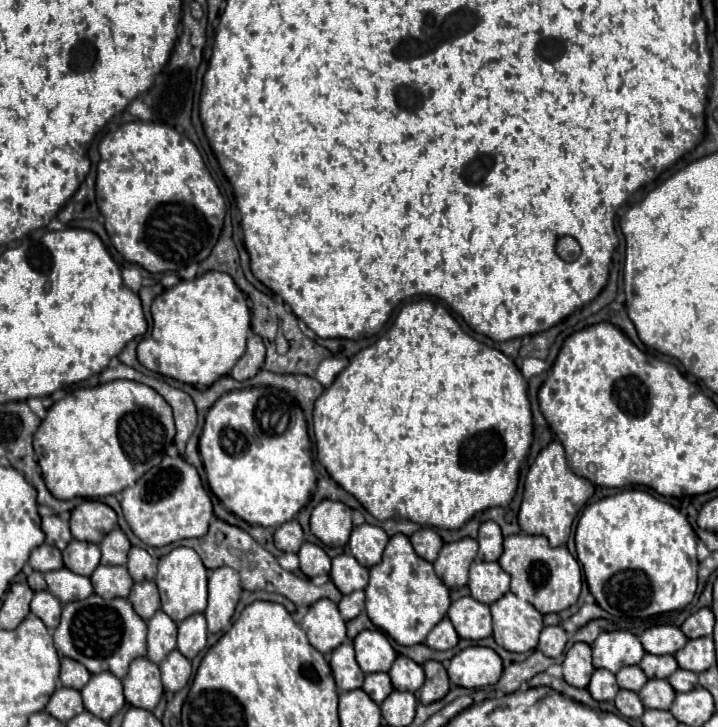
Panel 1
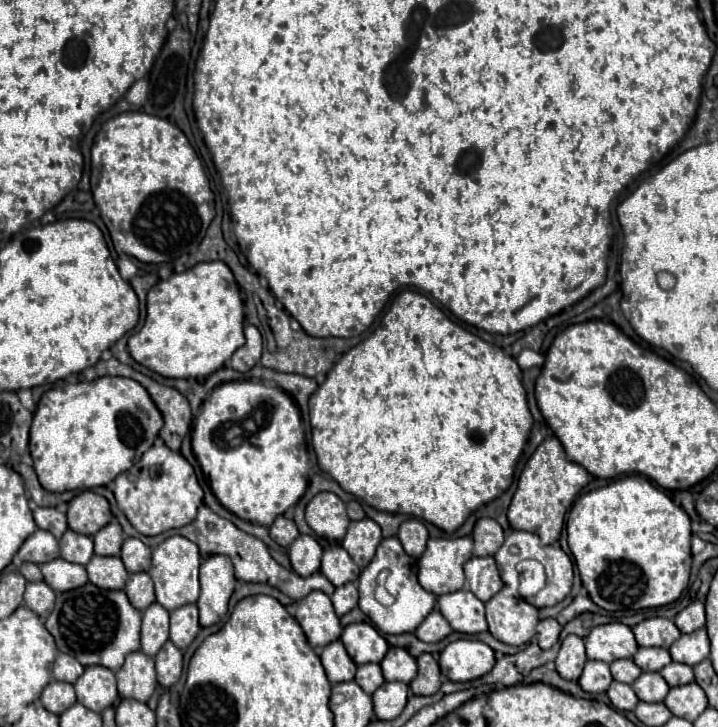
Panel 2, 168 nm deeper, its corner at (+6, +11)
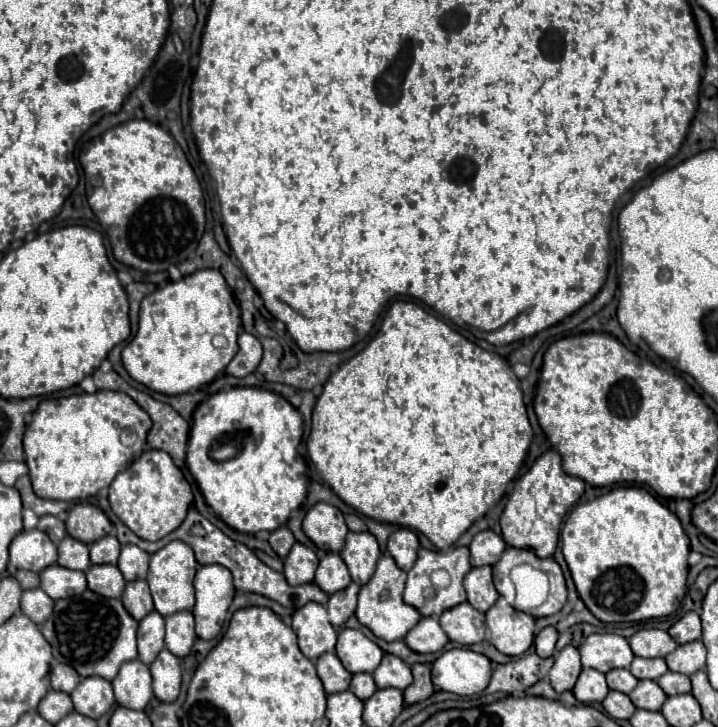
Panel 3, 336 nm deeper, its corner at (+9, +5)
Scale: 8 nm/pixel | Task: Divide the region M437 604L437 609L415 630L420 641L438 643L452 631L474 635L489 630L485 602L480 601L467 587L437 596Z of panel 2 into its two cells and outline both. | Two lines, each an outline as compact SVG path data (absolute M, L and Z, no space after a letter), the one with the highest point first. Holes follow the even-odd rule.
M467 587L437 596L437 604L453 631L474 635L489 630L485 602L480 601Z
M437 608L422 621L415 630L415 634L420 641L425 641L425 643L438 643L448 637L452 631L452 627Z

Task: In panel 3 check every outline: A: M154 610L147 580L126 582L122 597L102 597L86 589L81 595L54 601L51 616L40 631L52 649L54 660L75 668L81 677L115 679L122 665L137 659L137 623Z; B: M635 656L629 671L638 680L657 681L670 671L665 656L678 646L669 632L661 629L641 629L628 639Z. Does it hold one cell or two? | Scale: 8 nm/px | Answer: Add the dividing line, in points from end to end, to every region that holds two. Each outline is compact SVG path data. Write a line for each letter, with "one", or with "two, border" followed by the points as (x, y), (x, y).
A: two, border (120, 597), (122, 605), (137, 621)
B: two, border (636, 656), (650, 657), (663, 658)

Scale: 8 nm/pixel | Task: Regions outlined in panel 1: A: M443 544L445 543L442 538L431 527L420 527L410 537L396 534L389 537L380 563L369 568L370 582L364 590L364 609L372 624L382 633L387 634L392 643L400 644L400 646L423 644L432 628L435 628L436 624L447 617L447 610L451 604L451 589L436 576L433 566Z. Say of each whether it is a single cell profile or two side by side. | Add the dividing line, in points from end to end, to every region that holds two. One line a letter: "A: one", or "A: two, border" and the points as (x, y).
A: two, border (409, 537), (408, 539), (413, 550), (421, 558), (432, 563)

